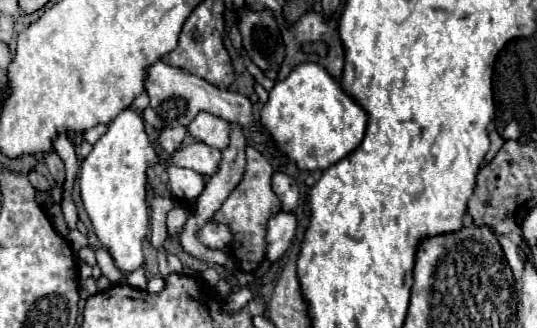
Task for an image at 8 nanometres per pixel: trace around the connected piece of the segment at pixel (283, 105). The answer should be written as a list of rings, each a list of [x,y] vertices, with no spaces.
[[[302,63],[294,67],[284,81],[278,81],[270,89],[270,97],[260,111],[260,125],[268,133],[268,137],[276,143],[278,151],[286,155],[292,163],[296,163],[298,169],[308,169],[308,171],[324,171],[332,163],[352,153],[364,137],[366,121],[368,117],[364,109],[342,91],[342,87],[324,71],[324,67],[316,63]]]

